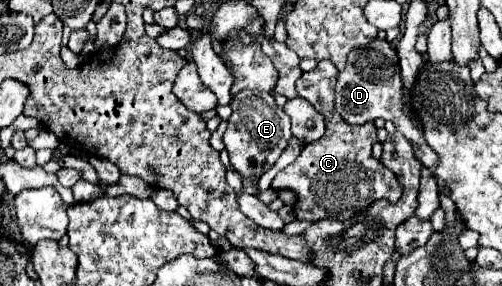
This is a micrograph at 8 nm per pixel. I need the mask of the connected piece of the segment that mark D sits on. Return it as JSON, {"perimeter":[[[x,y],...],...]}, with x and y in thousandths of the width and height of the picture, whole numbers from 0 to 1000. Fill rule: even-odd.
{"perimeter":[[[747,133],[731,161],[695,182],[691,231],[675,252],[667,294],[667,385],[695,434],[731,434],[751,413],[779,420],[787,448],[823,503],[827,545],[843,580],[863,587],[863,573],[871,573],[871,538],[855,517],[855,503],[847,503],[847,483],[835,455],[827,455],[823,420],[803,392],[803,280],[799,245],[791,238],[791,182],[775,161],[775,147]]]}

